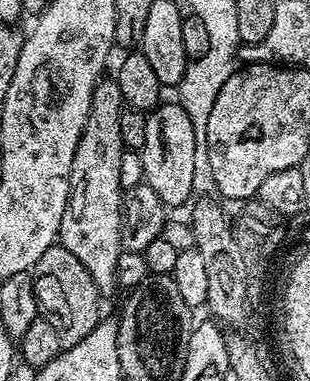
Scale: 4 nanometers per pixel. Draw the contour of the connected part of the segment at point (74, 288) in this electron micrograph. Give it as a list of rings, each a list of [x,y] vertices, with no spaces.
[[[55,244],[44,252],[44,256],[40,256],[40,260],[36,260],[32,277],[41,317],[56,328],[60,344],[63,348],[80,344],[80,340],[84,340],[84,336],[88,336],[88,332],[92,332],[100,320],[100,295],[92,276],[88,276],[88,268],[84,268],[84,264],[80,264],[80,260],[76,260],[68,248]]]

